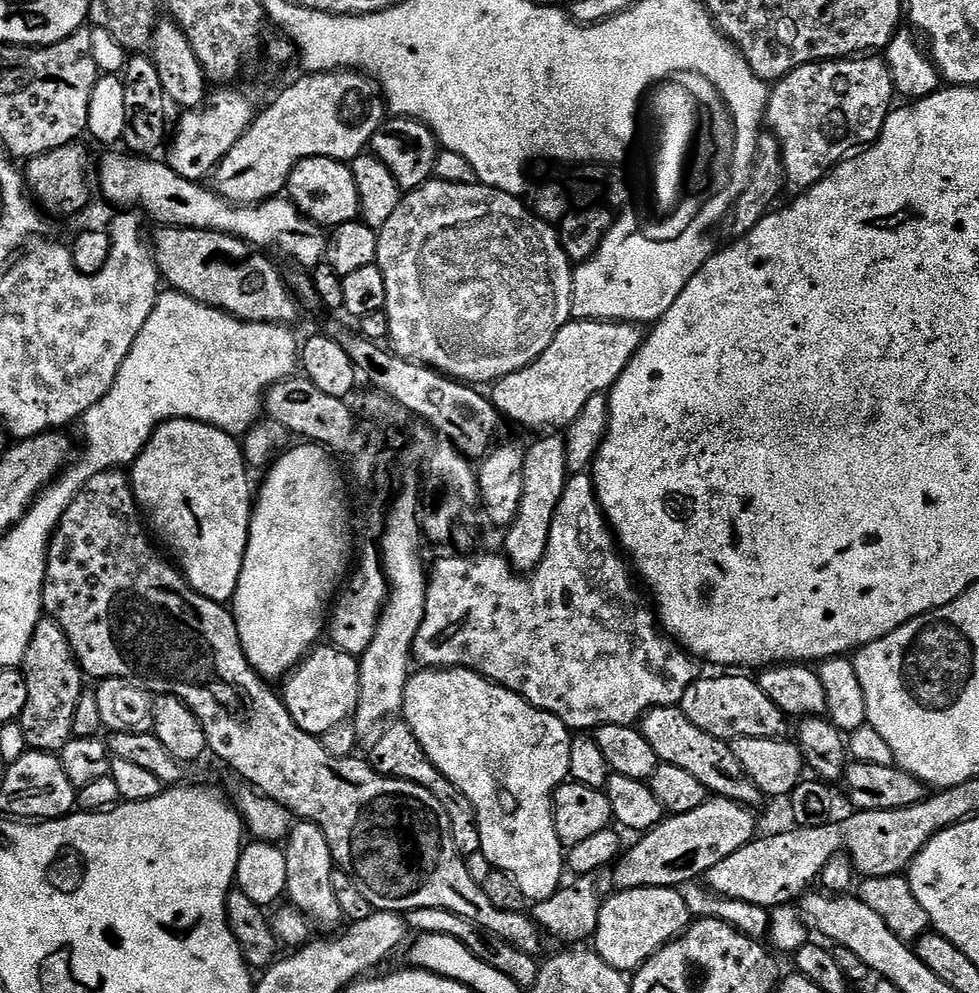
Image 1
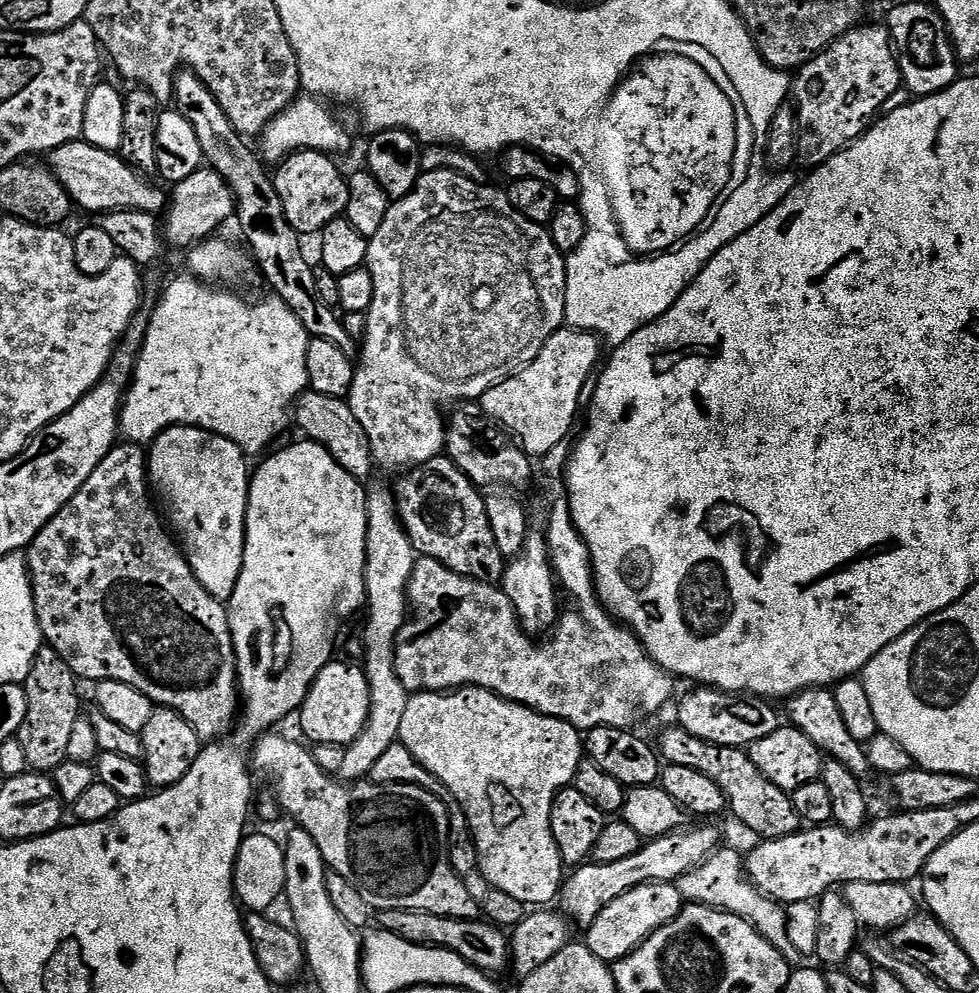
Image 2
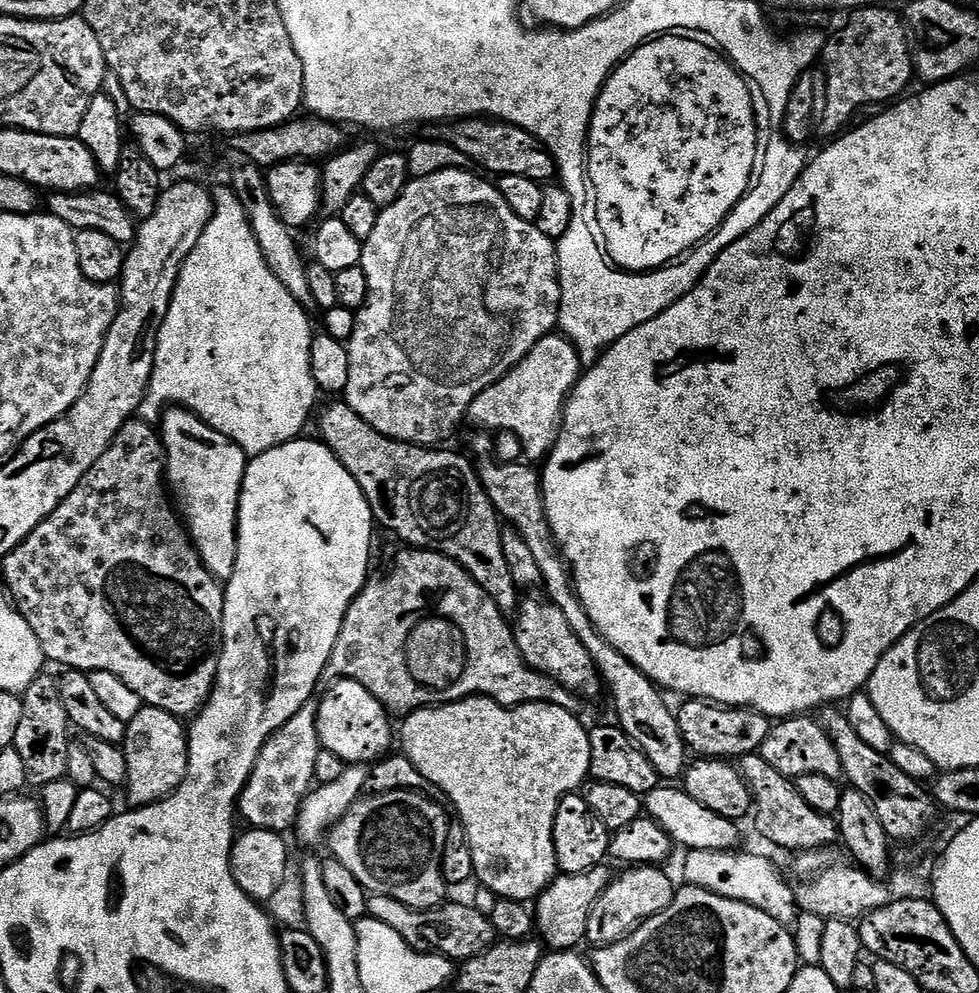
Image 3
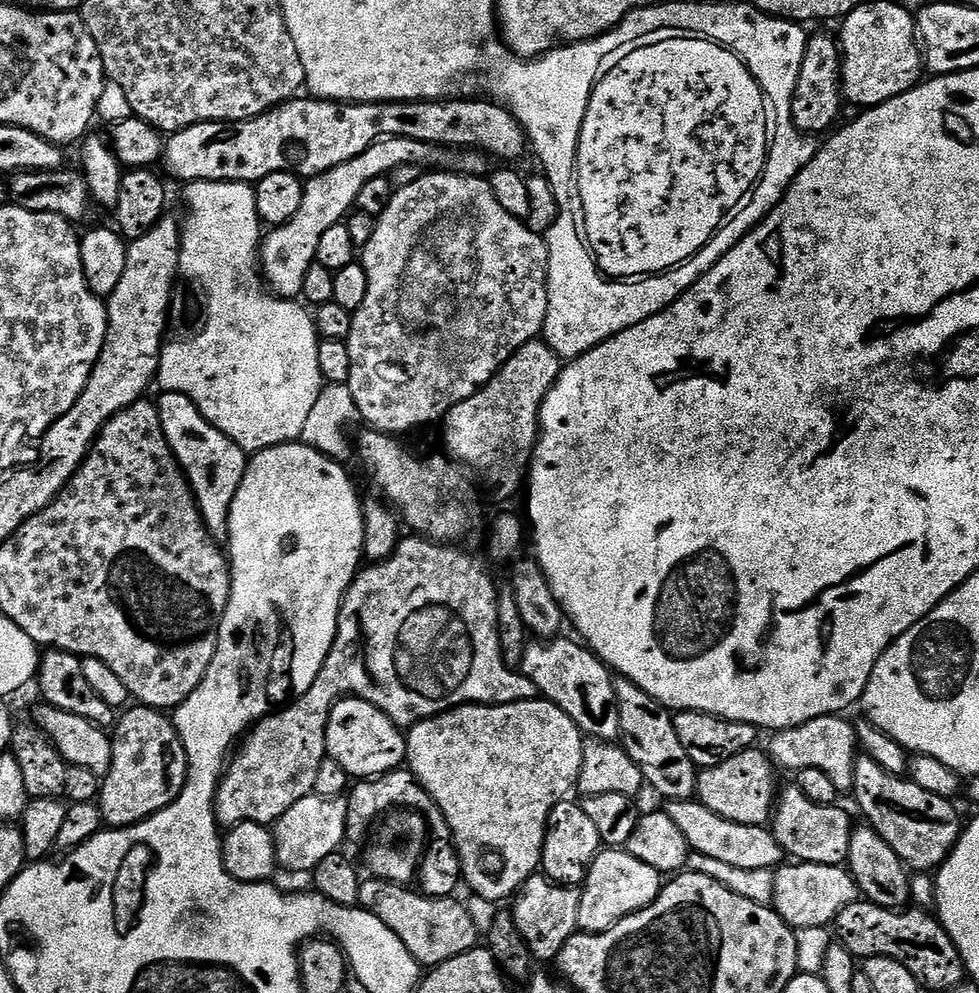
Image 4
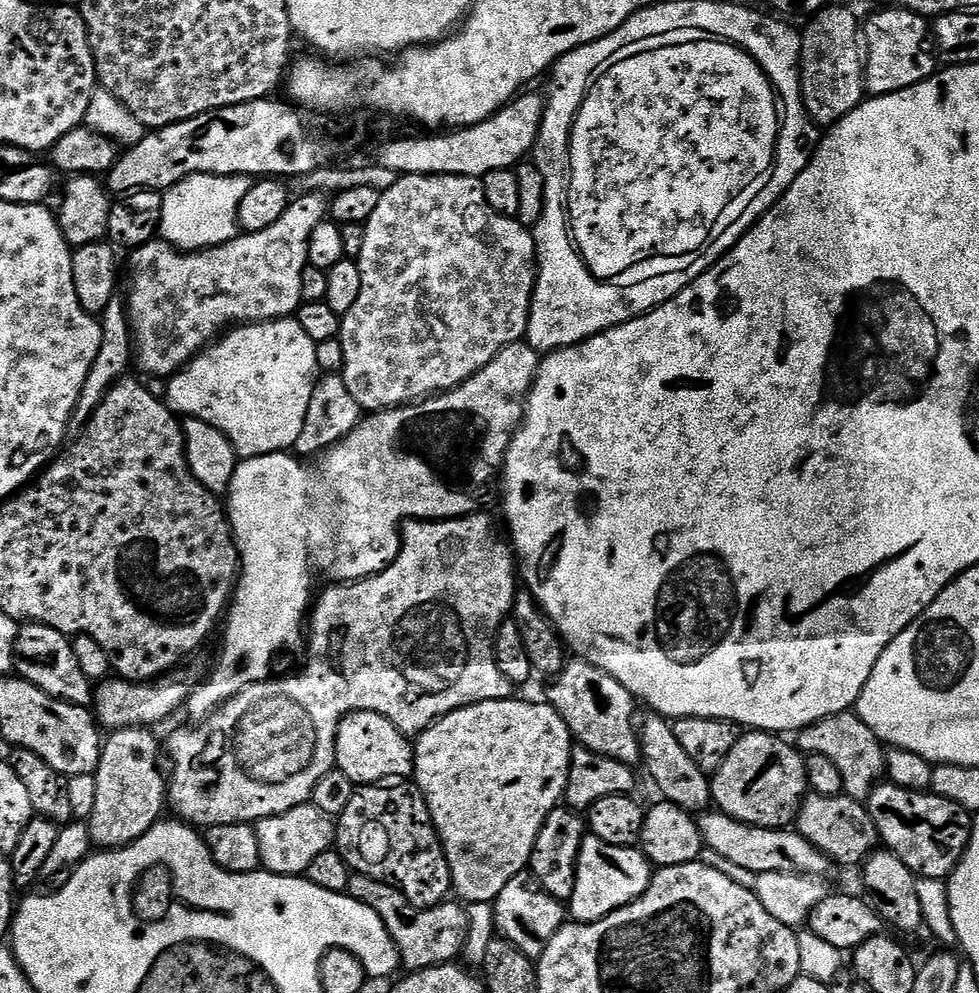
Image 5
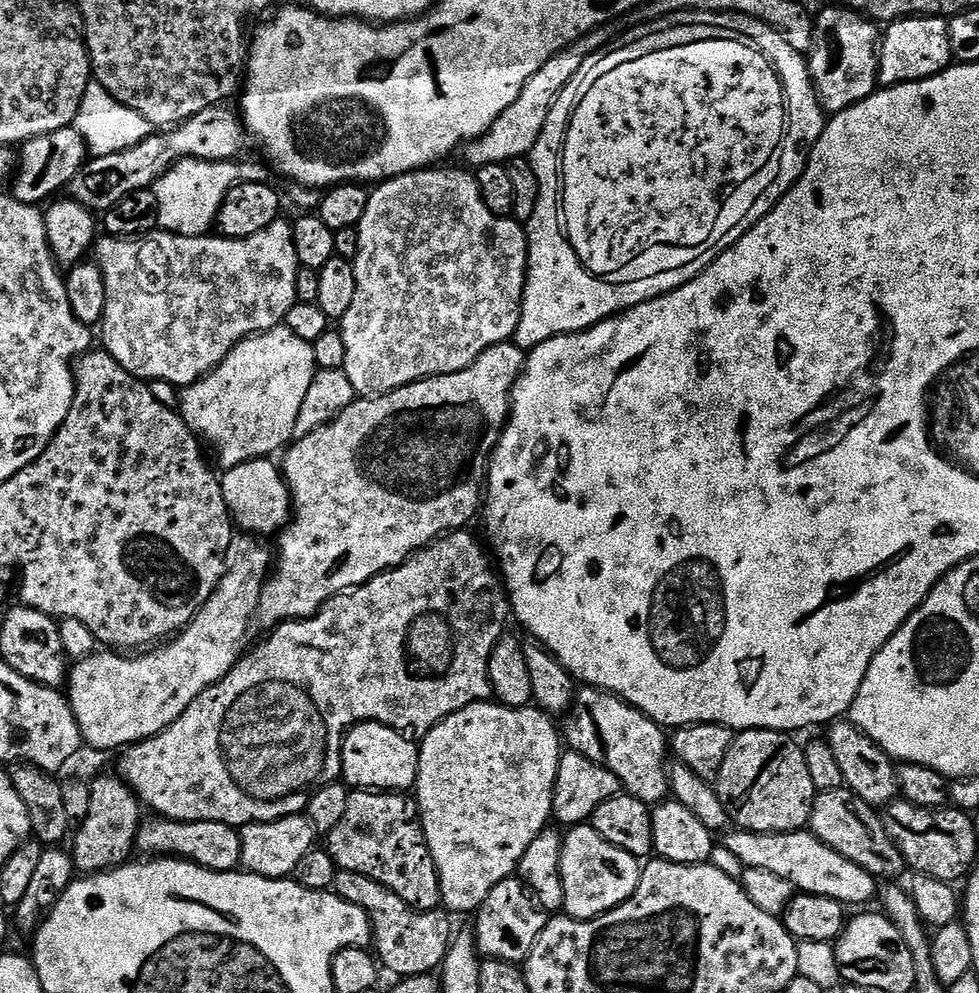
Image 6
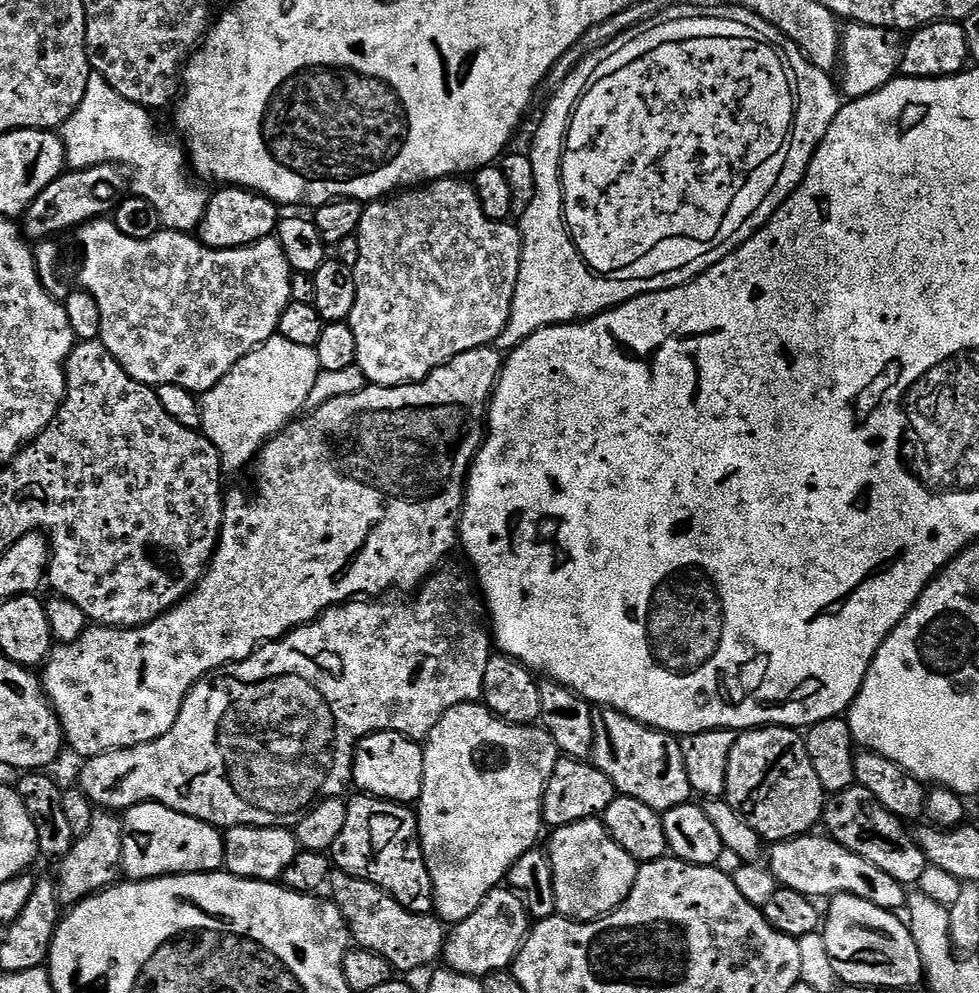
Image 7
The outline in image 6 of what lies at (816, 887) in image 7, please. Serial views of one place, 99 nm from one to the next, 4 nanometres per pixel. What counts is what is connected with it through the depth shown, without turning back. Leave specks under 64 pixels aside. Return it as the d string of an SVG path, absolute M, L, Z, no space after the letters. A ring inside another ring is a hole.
M732 830L723 837L722 844L726 850L734 854L734 857L738 858L738 861L744 864L745 868L770 870L770 874L778 874L778 878L786 878L786 882L790 882L793 889L800 892L834 898L846 906L853 906L852 904L868 906L871 905L868 904L871 900L877 899L877 877L862 870L862 866L854 866L850 858L842 858L838 850L830 850L830 846L826 846L818 837L812 835L811 831L745 832Z

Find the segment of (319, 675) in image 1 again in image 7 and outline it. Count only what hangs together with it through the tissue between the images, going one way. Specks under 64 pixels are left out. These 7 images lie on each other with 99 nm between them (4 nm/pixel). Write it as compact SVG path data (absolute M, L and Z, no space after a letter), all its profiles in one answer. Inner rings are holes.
M376 732L366 736L352 758L352 784L361 793L378 800L395 800L397 804L415 805L422 794L424 749L417 741L397 732Z

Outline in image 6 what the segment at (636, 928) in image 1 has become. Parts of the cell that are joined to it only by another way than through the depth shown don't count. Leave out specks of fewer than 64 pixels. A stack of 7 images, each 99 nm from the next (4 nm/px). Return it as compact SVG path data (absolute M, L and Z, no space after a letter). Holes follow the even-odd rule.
M585 822L569 827L563 833L562 846L562 890L564 891L563 911L573 920L593 920L595 916L614 910L634 894L640 881L641 861L636 860L626 850L610 846L602 834Z

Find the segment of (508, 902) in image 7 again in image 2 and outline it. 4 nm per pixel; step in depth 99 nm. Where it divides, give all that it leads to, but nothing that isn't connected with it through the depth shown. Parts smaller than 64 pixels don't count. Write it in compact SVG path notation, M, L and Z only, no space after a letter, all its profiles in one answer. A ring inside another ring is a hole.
M700 822L697 828L691 826L660 836L656 840L641 843L640 848L630 858L621 858L619 862L593 864L585 862L575 869L576 872L565 879L558 897L559 907L577 929L586 930L614 902L630 890L643 884L666 884L675 882L680 876L694 870L713 852L721 847L720 832L715 823Z

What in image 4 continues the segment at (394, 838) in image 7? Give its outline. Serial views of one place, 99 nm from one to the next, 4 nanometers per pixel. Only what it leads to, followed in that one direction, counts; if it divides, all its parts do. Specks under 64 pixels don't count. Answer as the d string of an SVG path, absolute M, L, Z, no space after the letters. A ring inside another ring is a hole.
M401 766L386 776L378 776L371 780L360 780L351 785L346 796L348 802L348 835L347 839L363 841L370 829L386 812L393 810L411 810L420 813L428 822L430 839L428 850L424 853L424 861L420 863L418 888L426 896L451 897L456 887L461 887L460 856L456 853L456 844L452 840L452 831L446 818L440 813L440 807L426 794L421 784L416 783L411 771Z

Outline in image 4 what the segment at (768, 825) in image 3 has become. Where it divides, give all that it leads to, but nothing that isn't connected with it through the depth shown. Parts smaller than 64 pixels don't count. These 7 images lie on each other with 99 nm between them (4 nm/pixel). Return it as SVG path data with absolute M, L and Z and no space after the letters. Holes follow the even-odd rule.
M789 786L785 792L783 789L779 793L770 830L784 853L793 861L801 864L844 866L848 863L854 821L848 817L847 810L840 807L839 803L810 802L810 798L806 798L800 788Z

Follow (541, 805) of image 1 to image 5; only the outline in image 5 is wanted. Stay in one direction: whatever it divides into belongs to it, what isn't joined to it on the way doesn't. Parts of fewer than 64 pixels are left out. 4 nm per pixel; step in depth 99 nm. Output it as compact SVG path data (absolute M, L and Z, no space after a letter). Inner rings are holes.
M516 699L487 700L481 704L471 704L465 708L454 710L450 714L440 717L435 724L430 725L414 740L414 755L416 757L414 784L424 795L424 801L436 827L436 833L440 835L440 841L444 844L444 853L450 866L455 895L460 895L459 899L465 905L492 904L498 898L498 894L502 894L506 882L510 882L510 878L514 878L531 865L532 851L534 850L534 842L538 838L538 830L542 830L546 818L564 800L564 791L568 785L574 747L572 731L566 726L566 722L562 722L562 718L553 710L551 704L547 702L531 704L528 700Z

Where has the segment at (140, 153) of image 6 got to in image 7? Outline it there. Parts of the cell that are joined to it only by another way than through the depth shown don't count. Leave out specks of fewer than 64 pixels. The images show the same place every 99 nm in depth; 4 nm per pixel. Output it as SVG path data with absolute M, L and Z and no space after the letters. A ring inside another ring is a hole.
M99 164L86 170L73 168L60 173L59 178L50 182L27 210L22 220L22 231L29 241L51 241L59 232L79 229L90 220L107 217L130 192L130 180L125 169L119 164Z

